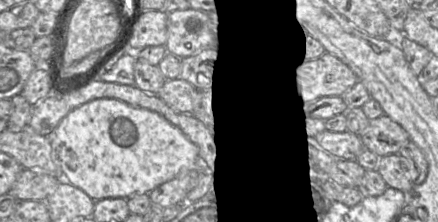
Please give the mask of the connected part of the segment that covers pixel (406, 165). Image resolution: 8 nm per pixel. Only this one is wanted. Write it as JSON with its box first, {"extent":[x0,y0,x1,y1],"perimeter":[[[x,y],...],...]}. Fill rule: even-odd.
{"extent":[377,154,418,192],"perimeter":[[[391,154],[381,158],[377,169],[387,187],[410,192],[418,177],[414,162],[399,154]]]}

